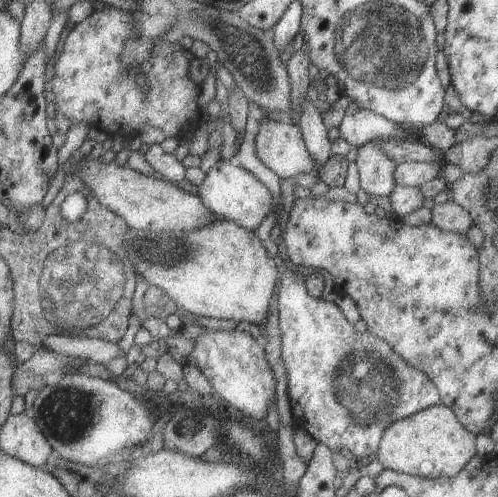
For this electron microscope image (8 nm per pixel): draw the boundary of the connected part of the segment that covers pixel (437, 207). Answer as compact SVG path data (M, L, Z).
M445 198L443 202L436 201L431 211L431 222L444 232L468 234L468 230L473 225L470 213L451 199Z

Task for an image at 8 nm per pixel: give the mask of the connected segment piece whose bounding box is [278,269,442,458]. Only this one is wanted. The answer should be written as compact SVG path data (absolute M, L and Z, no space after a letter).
M286 269L278 290L281 354L287 372L287 393L295 425L308 432L333 453L348 448L353 456L376 455L384 430L400 418L406 418L432 405L442 404L440 392L430 377L411 367L379 336L356 331L334 301L315 299L308 294L302 273Z

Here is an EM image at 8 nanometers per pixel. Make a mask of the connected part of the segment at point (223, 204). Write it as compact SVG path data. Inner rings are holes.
M218 160L206 173L198 194L208 210L254 232L274 210L272 192L250 171L233 161Z

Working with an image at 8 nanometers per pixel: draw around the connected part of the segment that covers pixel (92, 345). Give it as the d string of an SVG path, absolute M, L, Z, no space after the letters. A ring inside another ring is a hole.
M50 334L42 348L50 348L58 354L64 354L64 356L70 356L77 361L96 362L96 364L106 364L113 358L123 356L124 352L120 350L120 346L112 344L109 340L103 338L93 339L84 335L74 336L56 336L56 334Z

